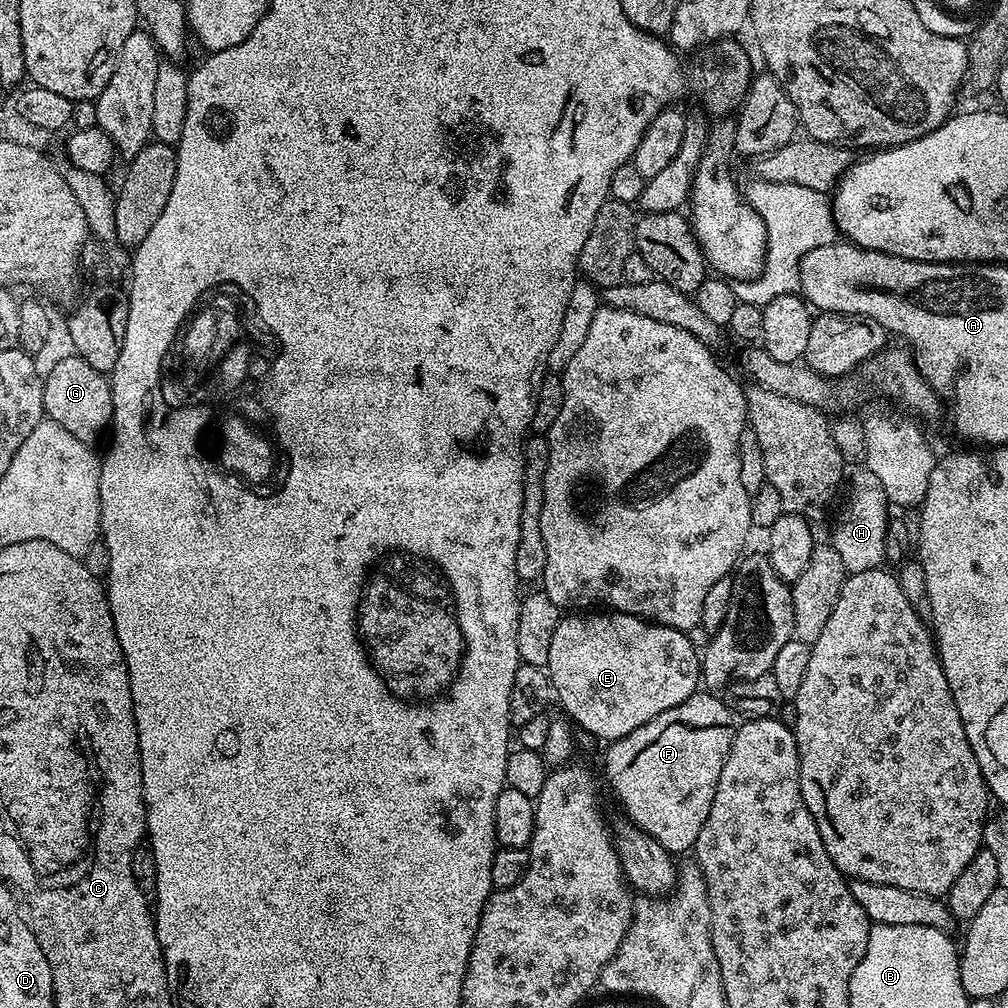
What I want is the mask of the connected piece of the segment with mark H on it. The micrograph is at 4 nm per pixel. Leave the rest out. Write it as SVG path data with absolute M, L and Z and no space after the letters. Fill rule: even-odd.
M861 470L853 476L842 510L834 526L834 534L830 542L841 555L845 571L849 573L879 567L885 559L885 526L888 521L888 503L882 482L873 472Z

